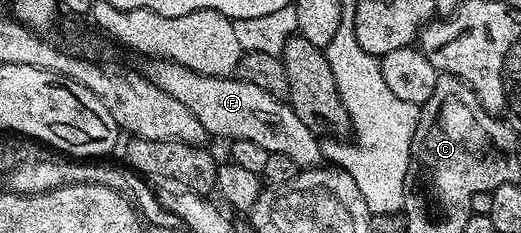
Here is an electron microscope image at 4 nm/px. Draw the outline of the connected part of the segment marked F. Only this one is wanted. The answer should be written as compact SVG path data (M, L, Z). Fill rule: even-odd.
M158 61L153 65L152 82L190 109L203 125L207 136L219 135L223 141L253 141L272 155L292 157L292 161L300 169L317 167L323 162L319 136L314 135L312 129L308 129L308 125L300 121L300 117L296 117L289 102L272 97L272 93L264 93L264 89L237 77L201 75L184 65L165 61Z

